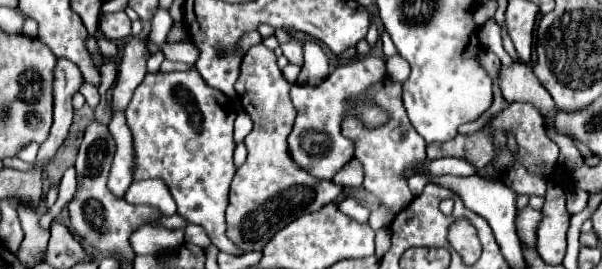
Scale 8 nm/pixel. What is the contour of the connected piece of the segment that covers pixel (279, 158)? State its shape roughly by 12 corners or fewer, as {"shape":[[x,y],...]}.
{"shape":[[251,46],[235,90],[253,118],[227,236],[263,246],[341,194],[289,154],[291,84]]}

